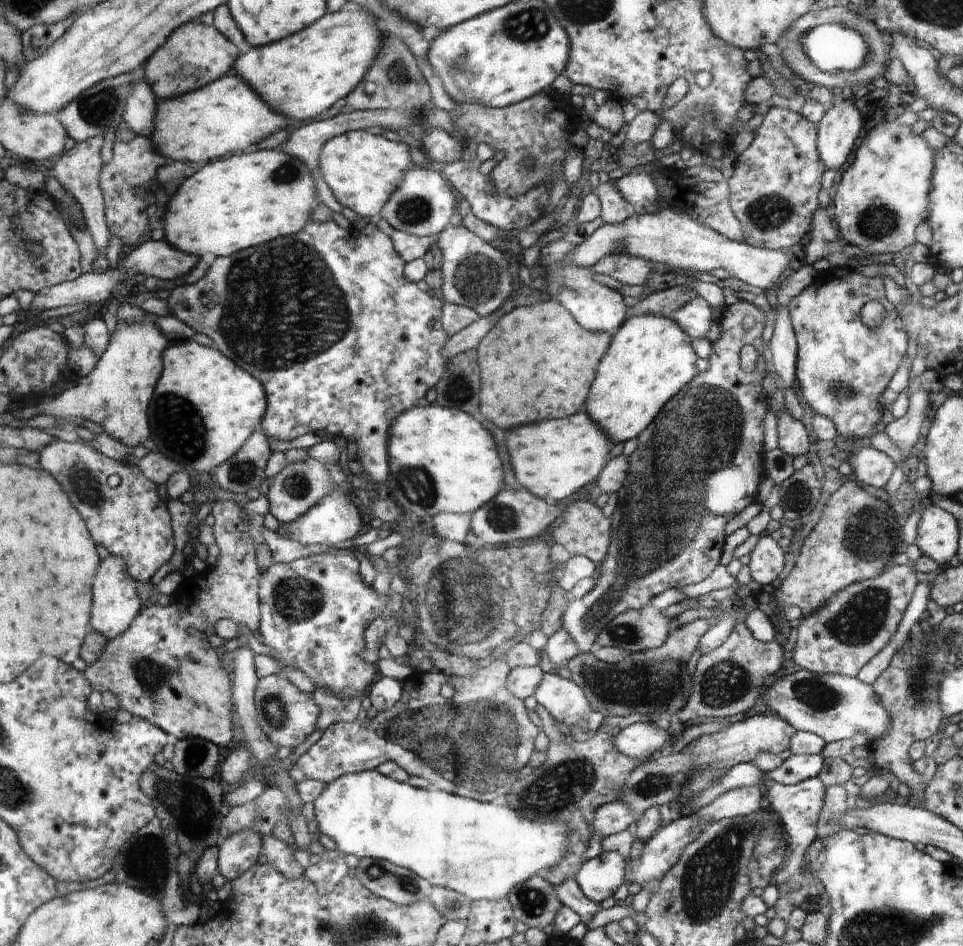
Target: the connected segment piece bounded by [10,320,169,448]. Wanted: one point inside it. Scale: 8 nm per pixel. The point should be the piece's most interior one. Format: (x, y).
(115, 395)

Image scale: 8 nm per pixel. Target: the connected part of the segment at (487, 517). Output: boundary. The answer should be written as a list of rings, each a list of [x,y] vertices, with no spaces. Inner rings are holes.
[[[501,490],[486,505],[472,513],[471,530],[478,540],[488,544],[512,544],[514,540],[530,540],[546,538],[546,528],[558,518],[560,510],[556,504],[546,504],[546,500],[532,496],[530,492],[522,490]]]

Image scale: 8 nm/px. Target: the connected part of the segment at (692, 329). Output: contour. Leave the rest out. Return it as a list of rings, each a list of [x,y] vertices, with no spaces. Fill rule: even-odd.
[[[702,297],[691,298],[683,307],[680,307],[672,317],[674,322],[691,338],[706,337],[713,321],[713,312],[710,305]]]

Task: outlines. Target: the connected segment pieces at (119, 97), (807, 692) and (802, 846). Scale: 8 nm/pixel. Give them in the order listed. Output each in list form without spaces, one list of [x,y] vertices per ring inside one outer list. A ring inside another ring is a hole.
[[[142,72],[122,73],[116,77],[107,78],[96,85],[92,85],[60,109],[57,112],[57,117],[64,124],[69,137],[79,143],[94,137],[103,137],[110,127],[116,128],[123,118],[131,86],[142,78],[144,78],[144,72],[143,74]]]
[[[801,669],[770,684],[763,694],[766,706],[792,728],[817,734],[826,743],[854,739],[868,745],[870,740],[881,737],[889,729],[891,718],[880,698],[871,685],[857,678]]]
[[[814,777],[795,785],[771,782],[764,789],[766,804],[781,814],[790,846],[788,860],[786,860],[782,868],[779,868],[774,876],[777,880],[776,886],[778,886],[781,883],[786,883],[794,874],[801,873],[801,864],[805,850],[817,839],[816,825],[824,806],[825,784],[818,777]]]

